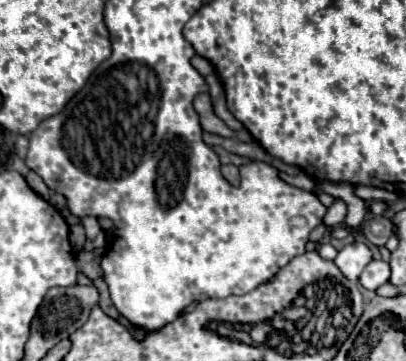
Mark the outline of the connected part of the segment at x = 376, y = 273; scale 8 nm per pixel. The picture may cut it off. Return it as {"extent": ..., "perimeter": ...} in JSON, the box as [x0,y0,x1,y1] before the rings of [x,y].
{"extent":[359,260,389,290],"perimeter":[[[371,260],[359,278],[363,288],[367,290],[377,290],[387,280],[389,280],[389,264],[383,260]]]}

